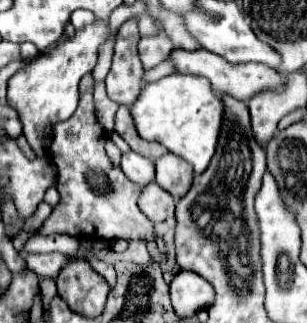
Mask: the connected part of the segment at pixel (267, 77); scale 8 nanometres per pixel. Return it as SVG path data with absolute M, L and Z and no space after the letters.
M175 49L171 51L171 59L177 65L179 73L189 73L189 75L201 75L207 77L211 83L211 89L215 91L215 95L231 95L239 101L249 101L253 95L261 93L261 91L283 91L283 75L279 75L275 69L267 67L265 63L245 63L245 65L233 65L229 61L225 61L223 57L205 51L205 49L197 49L197 51L185 51L185 49Z

